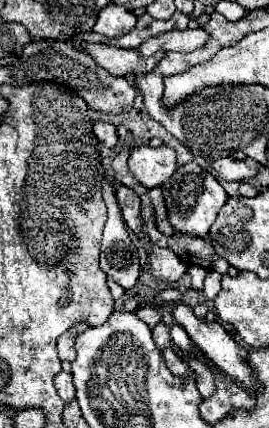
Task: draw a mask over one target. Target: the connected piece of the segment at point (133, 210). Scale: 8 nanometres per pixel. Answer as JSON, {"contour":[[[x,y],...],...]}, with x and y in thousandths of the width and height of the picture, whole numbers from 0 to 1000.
{"contour":[[[439,435],[431,463],[439,463],[439,477],[454,486],[454,505],[461,505],[468,523],[483,528],[483,537],[513,542],[520,528],[528,528],[528,514],[520,514],[520,463],[468,435]]]}

